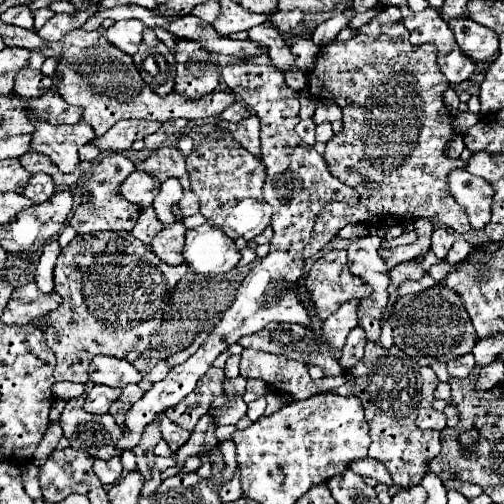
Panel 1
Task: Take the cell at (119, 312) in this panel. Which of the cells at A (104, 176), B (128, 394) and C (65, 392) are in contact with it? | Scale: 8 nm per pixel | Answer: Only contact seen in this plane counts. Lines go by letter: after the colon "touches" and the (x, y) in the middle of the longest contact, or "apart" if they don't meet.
A: touches (104, 230)
B: apart
C: touches (69, 381)

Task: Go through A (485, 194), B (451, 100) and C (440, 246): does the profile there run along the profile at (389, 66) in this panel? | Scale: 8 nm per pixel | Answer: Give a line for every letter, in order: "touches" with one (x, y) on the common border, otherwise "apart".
A: touches (455, 198)
B: touches (444, 103)
C: touches (448, 228)

